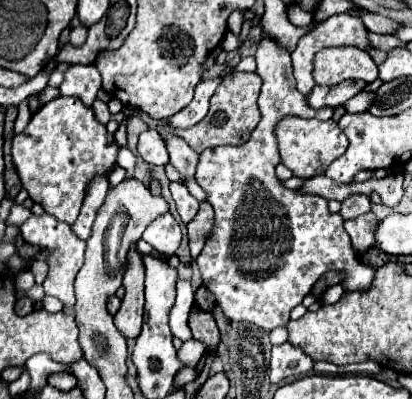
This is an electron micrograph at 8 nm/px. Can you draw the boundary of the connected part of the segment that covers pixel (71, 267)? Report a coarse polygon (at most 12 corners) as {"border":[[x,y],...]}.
{"border":[[43,214],[21,224],[27,244],[51,251],[45,294],[75,306],[86,241]]}

